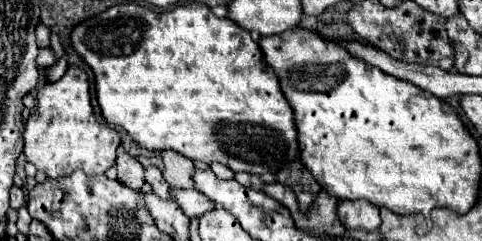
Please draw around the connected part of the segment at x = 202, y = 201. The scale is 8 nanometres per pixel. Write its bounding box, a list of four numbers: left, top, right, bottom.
[171,188,215,218]

